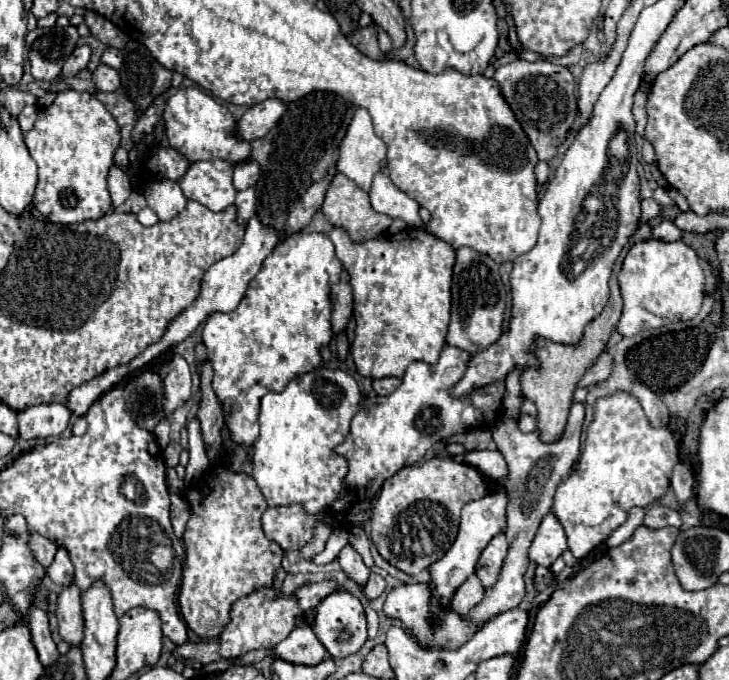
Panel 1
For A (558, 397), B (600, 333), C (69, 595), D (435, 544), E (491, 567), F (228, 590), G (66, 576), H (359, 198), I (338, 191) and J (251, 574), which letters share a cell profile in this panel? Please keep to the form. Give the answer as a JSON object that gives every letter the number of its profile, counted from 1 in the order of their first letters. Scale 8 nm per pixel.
{"A":1,"B":1,"C":2,"D":3,"E":4,"F":5,"G":6,"H":7,"I":7,"J":5}

